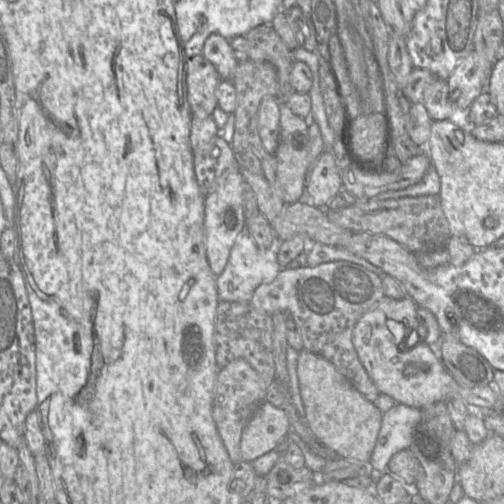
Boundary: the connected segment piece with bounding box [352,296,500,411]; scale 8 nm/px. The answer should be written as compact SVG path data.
M385 296L355 324L352 334L353 346L378 391L390 396L397 403L418 409L434 402L445 401L447 398L460 398L468 411L469 407L472 410L493 410L500 393L494 385L477 388L459 385L440 361L437 346L430 346L418 339L417 308L417 304L410 297L395 300Z

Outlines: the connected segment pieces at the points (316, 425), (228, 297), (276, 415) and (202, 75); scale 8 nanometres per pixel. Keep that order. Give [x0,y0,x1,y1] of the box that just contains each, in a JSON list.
[[297,349,383,471],[217,231,281,303],[240,402,291,463],[186,55,221,118]]

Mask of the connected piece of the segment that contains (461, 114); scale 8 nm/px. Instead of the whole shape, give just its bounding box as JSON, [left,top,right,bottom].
[446,50,493,132]

